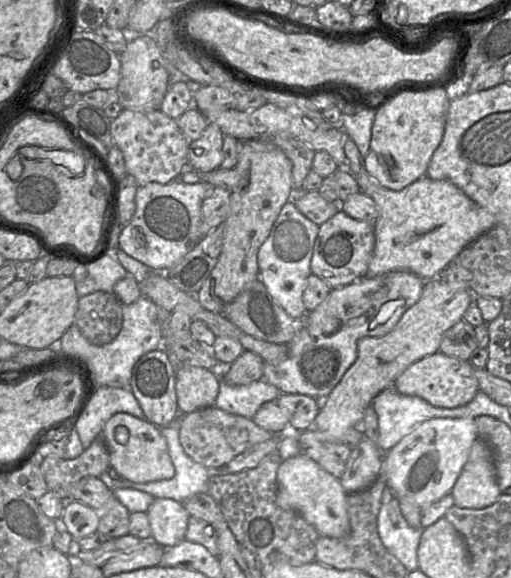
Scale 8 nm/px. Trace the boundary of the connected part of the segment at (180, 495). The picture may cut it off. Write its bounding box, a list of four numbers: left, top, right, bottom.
[99,414,212,503]

